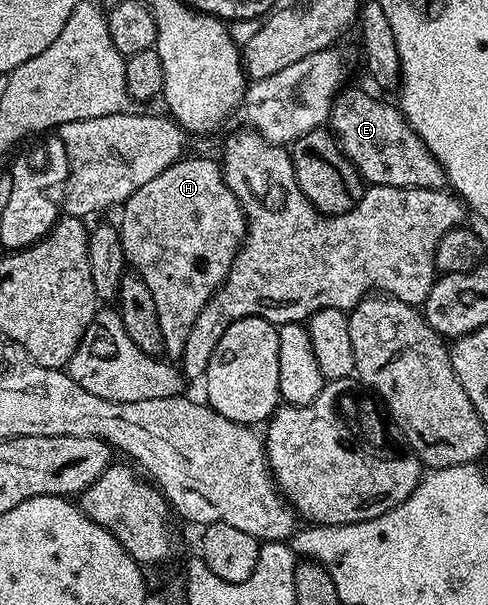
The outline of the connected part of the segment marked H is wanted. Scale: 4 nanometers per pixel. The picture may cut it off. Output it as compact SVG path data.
M190 156L175 160L169 168L162 170L162 174L150 178L146 186L138 186L138 190L123 201L118 219L124 259L131 271L150 286L150 294L154 294L154 303L158 306L158 326L162 326L164 352L176 358L183 357L186 334L190 334L194 318L202 314L202 306L206 306L208 299L222 286L226 274L230 274L230 266L248 231L242 206L224 181L223 167L204 156Z

